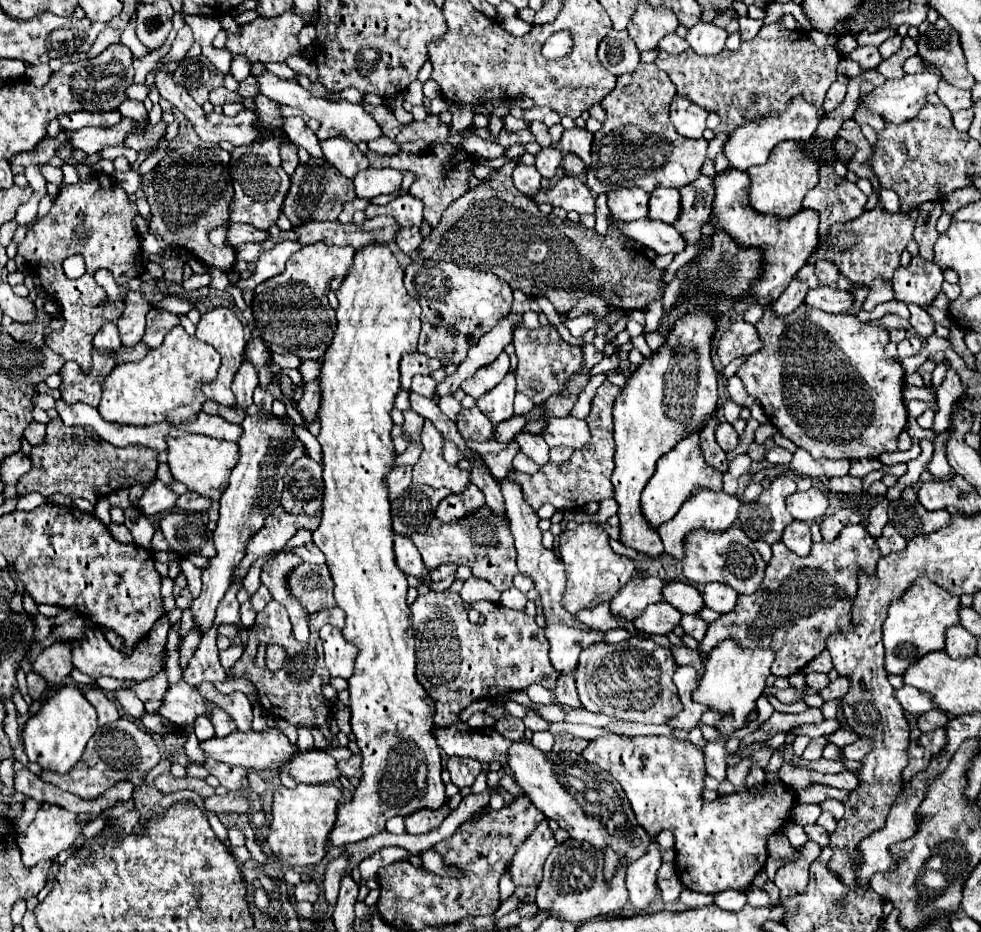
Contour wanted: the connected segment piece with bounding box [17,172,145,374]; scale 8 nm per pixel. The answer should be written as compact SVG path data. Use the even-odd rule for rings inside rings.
M95 172L89 182L77 182L61 190L51 212L41 218L17 246L17 254L25 258L29 270L41 282L45 296L59 304L61 318L65 320L61 330L53 330L45 338L45 344L65 360L77 362L83 374L91 370L93 336L103 328L103 324L117 324L125 308L125 298L115 302L107 300L107 292L93 280L95 270L111 270L117 286L123 288L145 268L141 236L135 226L137 214L137 204L129 200L129 194L119 186L119 182L109 174ZM73 254L83 256L87 264L85 274L77 280L69 280L63 272L63 260Z

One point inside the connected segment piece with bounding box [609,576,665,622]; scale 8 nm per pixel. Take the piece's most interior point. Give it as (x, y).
(633, 598)

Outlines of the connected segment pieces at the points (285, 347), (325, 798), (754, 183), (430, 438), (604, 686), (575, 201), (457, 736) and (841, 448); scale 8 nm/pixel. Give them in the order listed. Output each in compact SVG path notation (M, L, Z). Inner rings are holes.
M315 242L303 246L287 260L287 268L283 274L261 282L253 290L251 310L253 310L255 326L259 330L259 336L271 348L271 352L275 354L293 352L301 360L323 358L325 350L333 340L333 332L337 326L335 310L329 306L327 300L329 282L349 272L349 266L353 264L353 254L355 250L349 244L331 246L331 244Z
M297 784L293 790L277 786L273 792L267 836L267 844L271 846L273 854L291 866L317 864L325 856L327 836L335 824L337 804L341 798L343 794L335 784Z
M783 142L777 144L775 152L771 152L767 164L749 168L749 178L751 178L751 194L749 202L751 206L761 212L761 214L773 214L779 218L789 218L791 214L801 210L803 196L807 190L811 190L819 182L819 160L811 156L807 148L799 148L799 142Z
M425 420L421 444L425 450L419 462L413 466L413 484L425 484L431 488L445 486L451 492L463 492L463 488L469 484L469 474L459 466L445 462L441 454L443 438L429 420Z
M629 638L617 644L605 644L597 642L579 654L579 664L573 672L577 690L579 690L579 700L589 712L601 712L607 716L613 716L617 720L625 722L641 722L641 724L665 724L671 716L681 712L681 700L677 694L677 688L673 684L673 672L677 664L673 662L671 650L657 646L651 640L639 640L639 638Z
M563 176L549 190L539 188L529 198L535 204L561 206L563 210L575 210L579 214L595 214L595 196L577 176Z
M457 722L447 728L435 726L435 740L447 756L471 756L479 762L499 760L501 764L507 764L507 748L511 746L495 730L479 732L467 722Z
M801 304L789 316L775 316L769 308L765 308L765 314L755 324L755 328L757 328L761 340L763 340L763 348L747 358L747 362L737 370L737 376L743 380L745 390L755 400L761 402L767 418L771 420L771 424L775 424L779 428L779 432L783 432L783 436L793 440L799 448L807 450L813 458L849 458L849 460L855 458L855 460L859 460L859 458L879 458L885 452L895 452L897 450L897 438L903 430L907 430L907 408L905 408L905 402L903 402L905 370L899 364L899 360L885 356L885 346L889 342L889 332L883 326L871 324L871 322L861 322L855 316L849 316L849 314L825 314L823 310L807 308L805 304Z

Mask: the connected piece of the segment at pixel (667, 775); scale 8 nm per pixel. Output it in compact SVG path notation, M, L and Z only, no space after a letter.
M605 734L589 742L583 750L587 762L611 772L611 776L623 786L627 800L649 836L657 836L661 830L671 830L675 836L675 872L679 880L693 892L717 894L723 890L745 892L753 878L763 870L767 862L767 840L769 836L781 832L791 822L791 810L797 804L797 794L785 782L765 782L763 786L753 786L745 792L737 792L735 802L723 802L723 796L707 802L703 798L705 790L705 756L691 742L675 740L671 736L617 736Z

